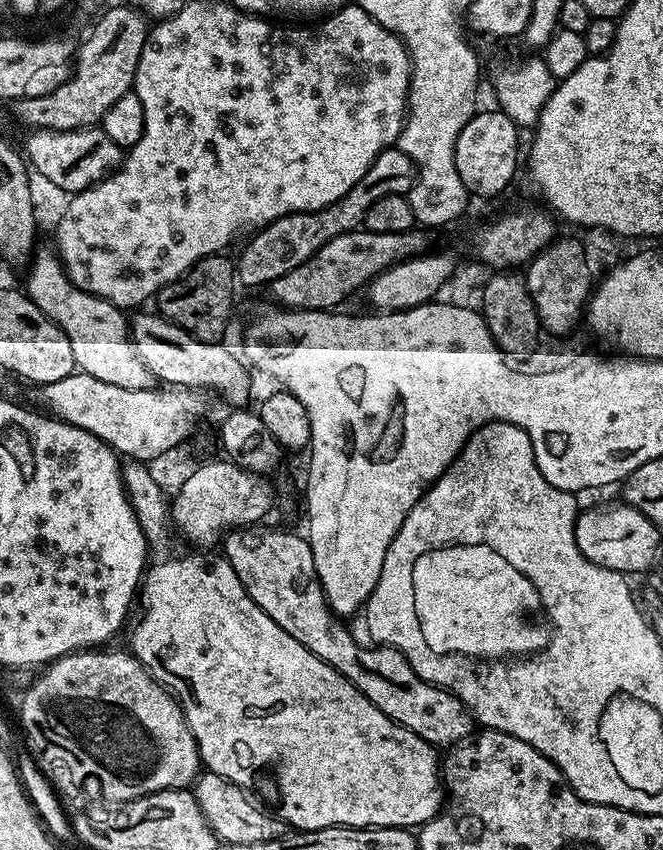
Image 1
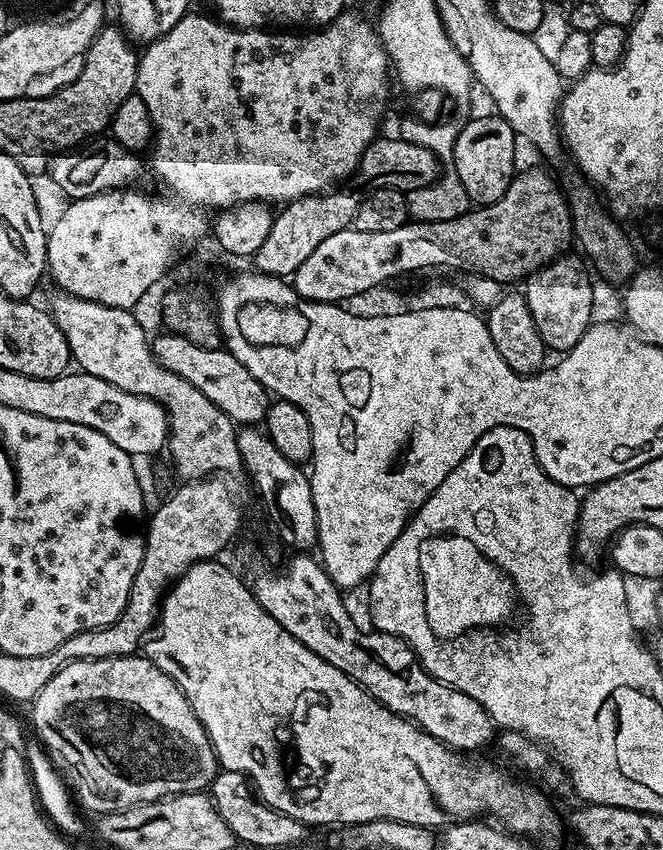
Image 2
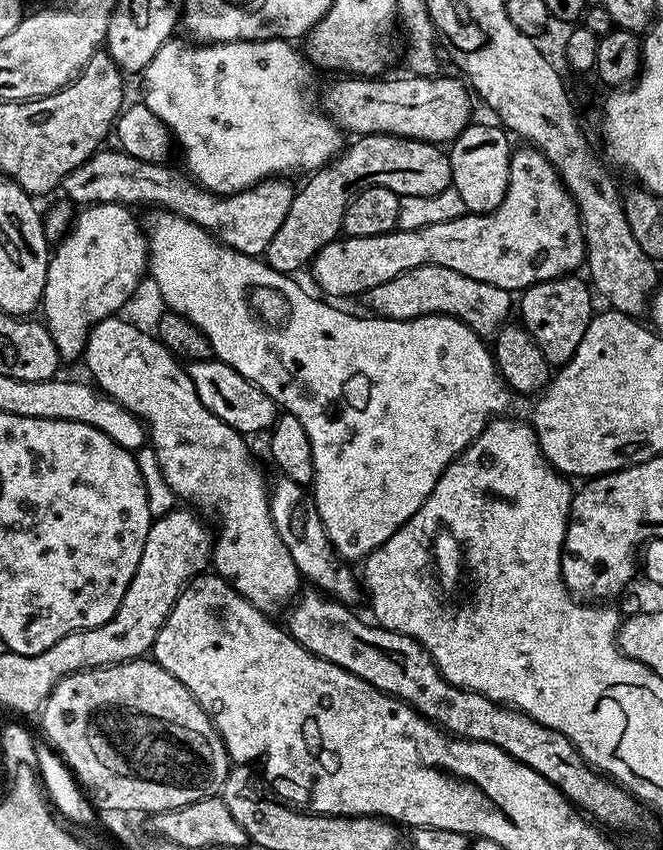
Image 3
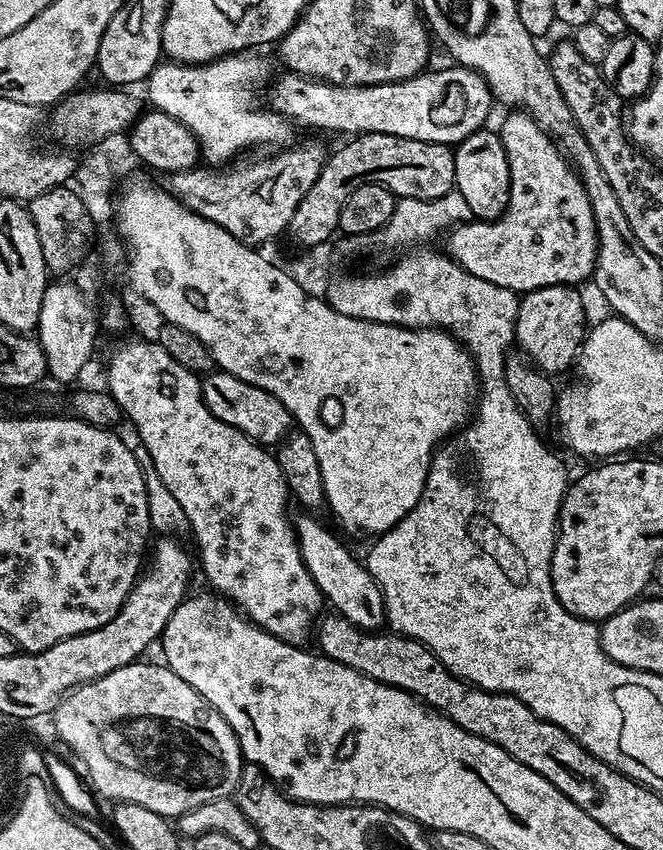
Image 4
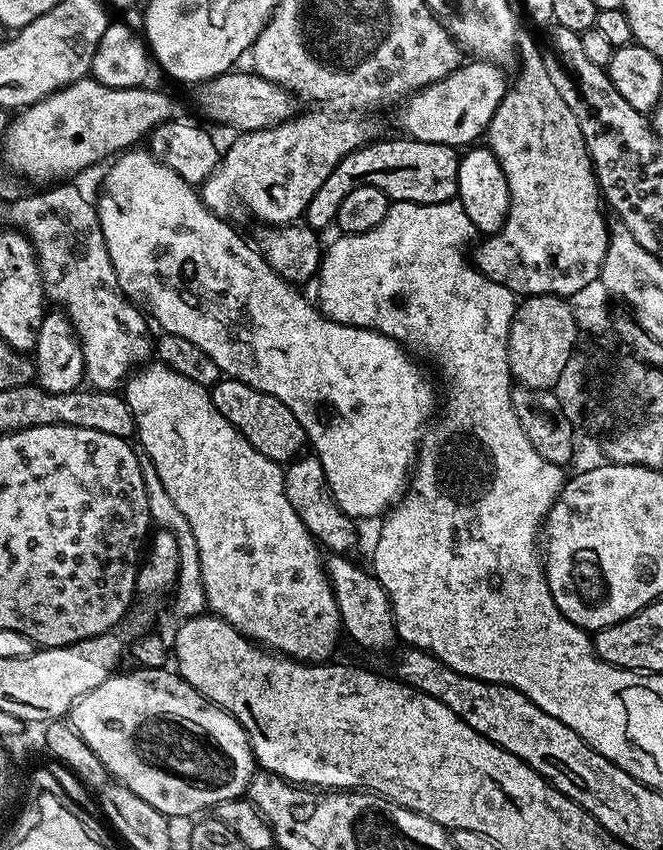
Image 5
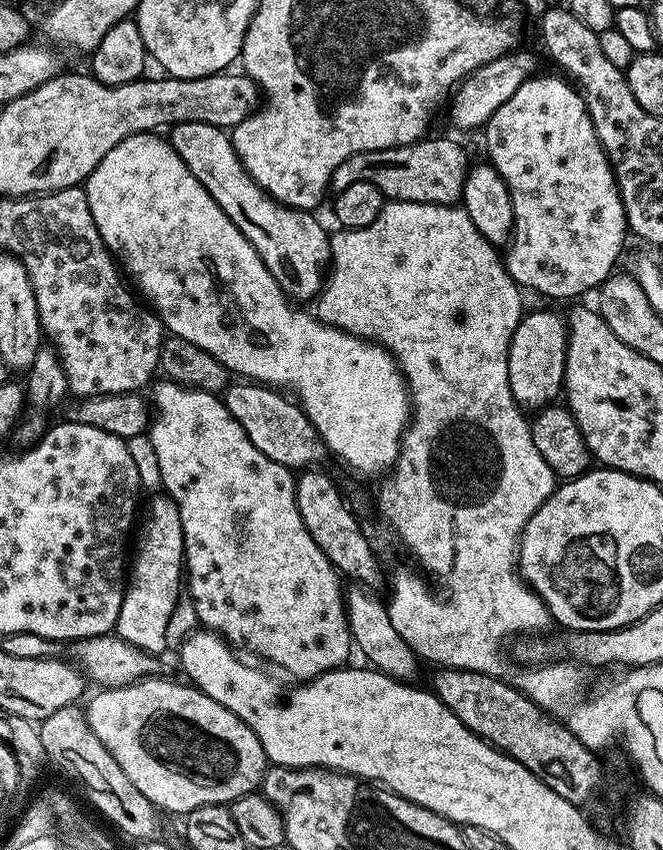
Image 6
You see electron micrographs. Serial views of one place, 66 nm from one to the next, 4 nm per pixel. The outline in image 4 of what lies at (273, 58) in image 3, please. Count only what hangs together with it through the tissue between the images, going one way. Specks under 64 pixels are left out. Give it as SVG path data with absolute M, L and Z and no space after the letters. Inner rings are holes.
M256 54L221 56L208 64L161 62L148 75L146 89L152 99L151 107L170 114L170 118L182 122L182 126L194 133L200 143L200 155L212 163L209 165L227 165L224 164L227 160L255 144L284 146L291 141L288 139L293 125L285 117L273 112L271 107L260 109L252 105L252 91L273 79L271 62L264 56L252 55Z

